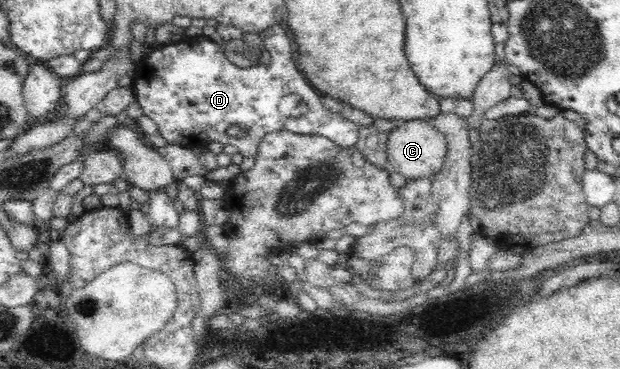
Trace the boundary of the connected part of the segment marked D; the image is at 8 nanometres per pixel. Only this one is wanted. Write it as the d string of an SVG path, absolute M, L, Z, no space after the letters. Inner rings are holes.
M285 25L270 27L256 34L245 33L242 41L224 41L216 28L205 26L203 35L189 42L155 45L145 51L138 61L136 73L132 77L132 87L136 100L148 116L156 122L159 133L170 144L194 148L219 141L238 148L243 157L254 157L261 139L274 131L290 131L296 134L320 135L332 140L343 148L356 148L357 129L360 127L342 115L333 113L323 106L314 86L298 69L294 58L294 44ZM229 126L244 128L248 135L242 138L226 134Z

